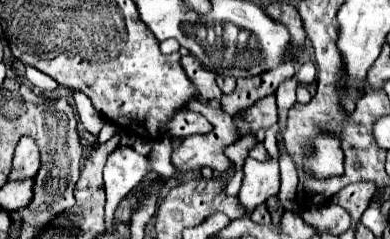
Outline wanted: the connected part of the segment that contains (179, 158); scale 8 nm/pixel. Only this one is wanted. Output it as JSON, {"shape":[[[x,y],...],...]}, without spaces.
{"shape":[[[197,99],[191,100],[187,106],[204,115],[213,125],[213,130],[207,135],[185,137],[171,153],[171,163],[181,171],[193,171],[201,167],[211,167],[221,173],[227,171],[231,161],[223,151],[227,145],[237,141],[232,116],[227,115],[223,109],[205,107]]]}

